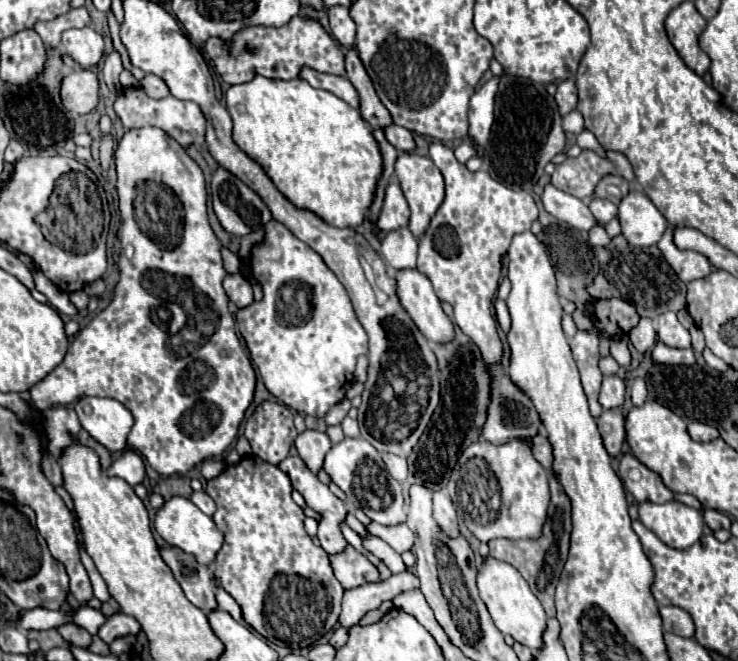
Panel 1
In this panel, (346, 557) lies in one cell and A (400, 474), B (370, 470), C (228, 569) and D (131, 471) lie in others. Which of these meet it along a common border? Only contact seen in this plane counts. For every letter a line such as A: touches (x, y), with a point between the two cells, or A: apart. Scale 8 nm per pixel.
A: apart
B: apart
C: touches (335, 575)
D: apart

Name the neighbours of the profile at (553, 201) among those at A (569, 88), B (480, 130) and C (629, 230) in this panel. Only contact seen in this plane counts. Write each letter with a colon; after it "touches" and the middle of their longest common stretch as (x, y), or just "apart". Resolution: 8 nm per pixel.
A: apart
B: apart
C: apart

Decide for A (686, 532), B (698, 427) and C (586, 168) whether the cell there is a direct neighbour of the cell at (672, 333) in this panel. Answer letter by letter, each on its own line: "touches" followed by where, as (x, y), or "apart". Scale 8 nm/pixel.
A: apart
B: apart
C: apart

